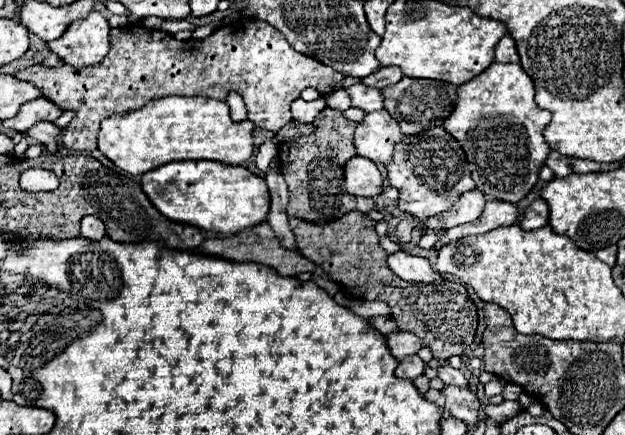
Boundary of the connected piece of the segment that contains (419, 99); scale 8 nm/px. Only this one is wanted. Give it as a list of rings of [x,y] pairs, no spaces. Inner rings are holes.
[[[402,77],[396,85],[382,89],[382,97],[384,97],[384,109],[398,121],[400,131],[404,135],[416,135],[428,127],[436,127],[444,123],[448,113],[454,109],[456,85],[432,81],[432,79]]]

